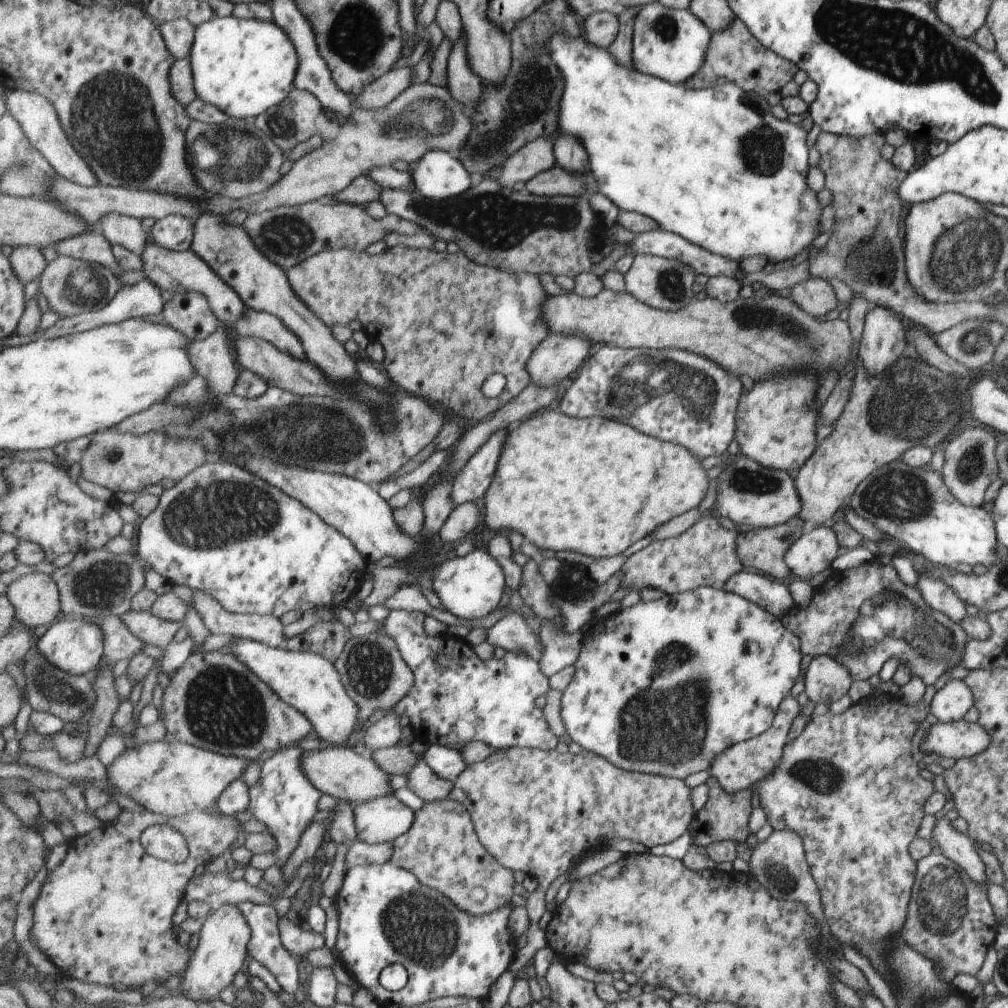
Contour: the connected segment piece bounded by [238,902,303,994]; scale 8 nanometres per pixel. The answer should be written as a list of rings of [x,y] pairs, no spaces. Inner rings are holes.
[[[243,902],[238,905],[239,910],[246,916],[251,926],[251,942],[247,946],[247,953],[256,962],[261,962],[274,977],[282,991],[293,994],[299,990],[299,984],[303,984],[303,976],[299,976],[299,956],[292,954],[281,944],[279,934],[279,914],[273,906],[268,907],[253,902]]]

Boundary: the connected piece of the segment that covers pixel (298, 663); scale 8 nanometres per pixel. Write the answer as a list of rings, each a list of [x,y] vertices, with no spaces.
[[[238,638],[224,650],[231,651],[253,673],[263,679],[287,704],[308,716],[316,734],[327,742],[343,745],[359,726],[360,708],[349,694],[336,664],[309,651],[290,651],[286,646],[272,647],[258,641]]]

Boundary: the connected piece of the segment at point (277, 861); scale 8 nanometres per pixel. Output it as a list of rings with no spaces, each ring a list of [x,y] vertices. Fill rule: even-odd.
[[[289,746],[270,754],[262,760],[262,772],[259,774],[259,782],[251,786],[249,794],[251,804],[247,812],[266,826],[279,843],[274,853],[255,854],[248,866],[257,870],[267,870],[273,864],[280,866],[289,860],[293,850],[299,846],[299,838],[305,832],[305,828],[311,824],[313,816],[317,814],[319,800],[323,792],[312,783],[304,769],[304,757],[306,750],[296,746]]]

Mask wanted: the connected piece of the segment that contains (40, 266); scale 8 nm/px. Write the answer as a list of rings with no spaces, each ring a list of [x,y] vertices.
[[[19,246],[19,248],[13,249],[10,262],[16,276],[19,276],[19,280],[23,284],[39,281],[48,266],[47,258],[35,246]]]

